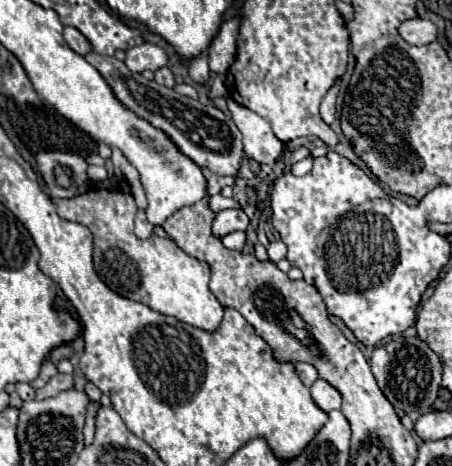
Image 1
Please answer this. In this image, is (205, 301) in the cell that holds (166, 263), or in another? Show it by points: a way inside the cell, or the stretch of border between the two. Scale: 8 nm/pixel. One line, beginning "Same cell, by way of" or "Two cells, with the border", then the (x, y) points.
Same cell, by way of (181, 284)

